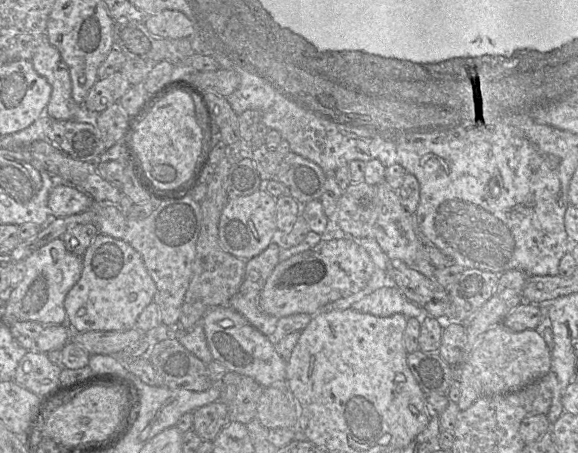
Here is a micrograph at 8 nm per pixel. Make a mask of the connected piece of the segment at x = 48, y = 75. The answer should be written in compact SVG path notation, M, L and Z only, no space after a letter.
M46 36L36 48L32 59L34 70L52 87L45 114L53 120L74 120L88 118L83 105L77 104L71 95L72 84L67 65L57 48L52 46Z

